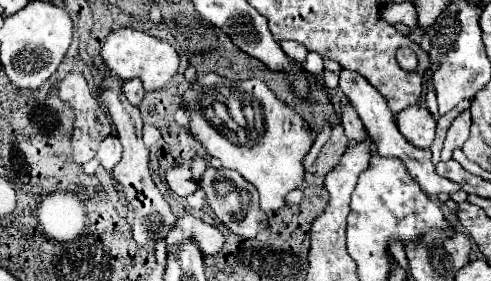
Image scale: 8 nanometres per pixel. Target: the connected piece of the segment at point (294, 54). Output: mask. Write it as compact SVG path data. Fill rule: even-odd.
M280 40L280 48L282 48L290 58L294 58L294 60L298 60L298 62L304 62L304 58L306 58L306 54L308 54L308 50L306 50L302 44L292 42L292 40Z

